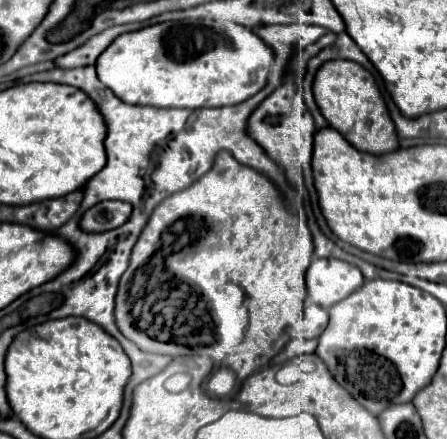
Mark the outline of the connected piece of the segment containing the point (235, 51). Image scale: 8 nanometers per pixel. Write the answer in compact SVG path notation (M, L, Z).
M180 20L146 26L136 32L118 36L98 58L96 72L120 100L140 106L156 108L218 108L228 104L240 104L254 96L268 82L270 68L274 64L272 48L256 36L250 28L236 22L204 22L204 20Z

